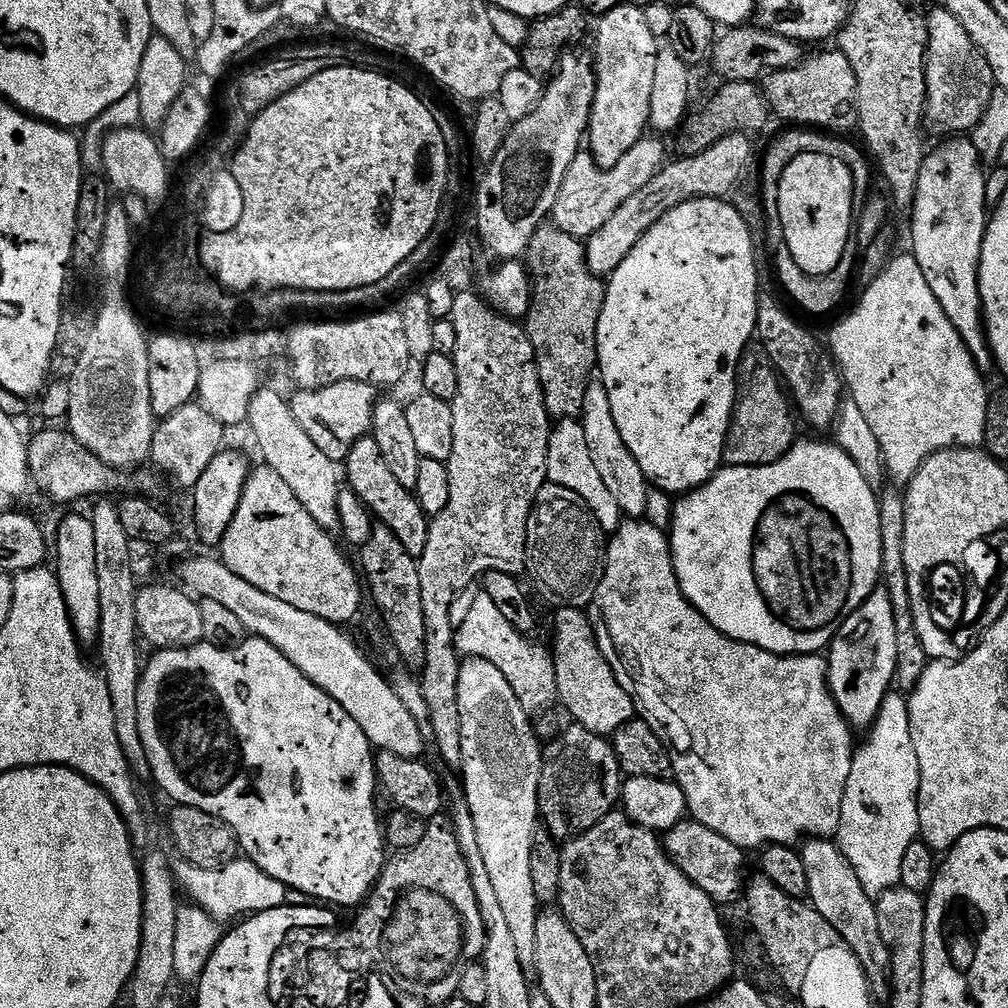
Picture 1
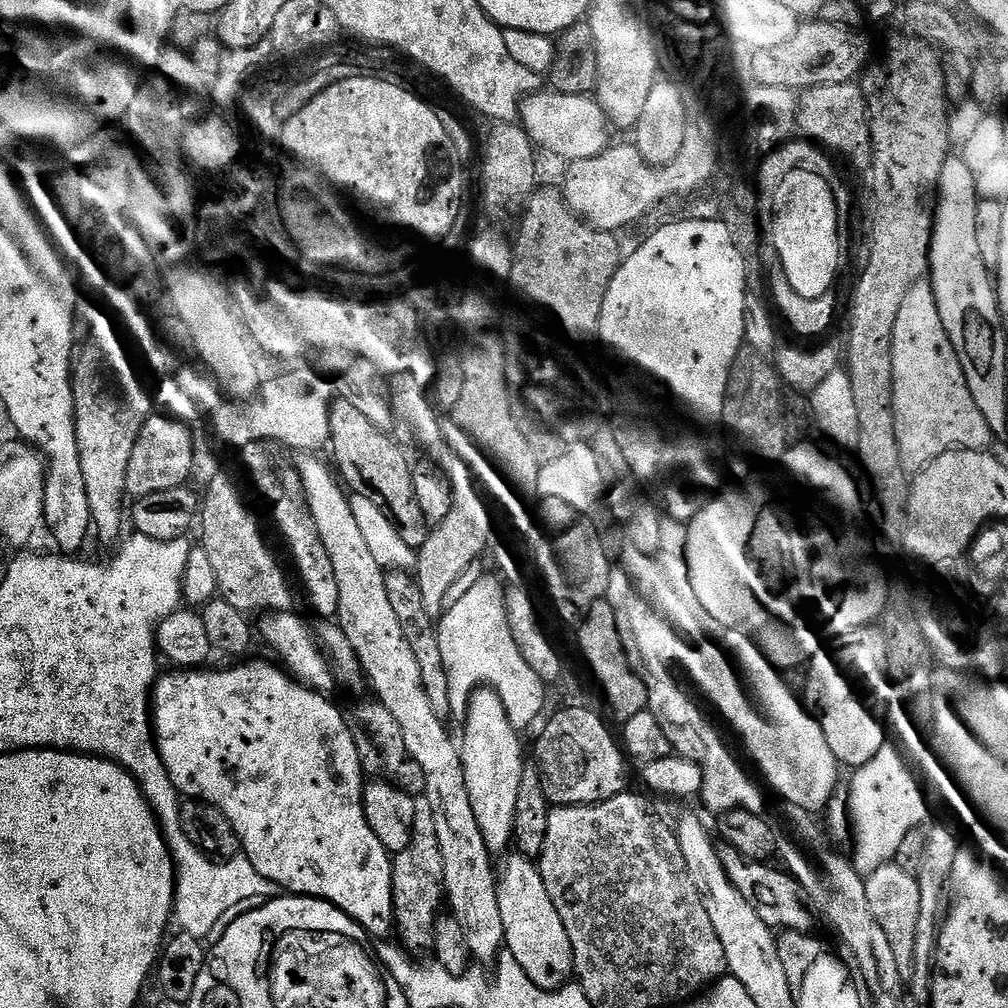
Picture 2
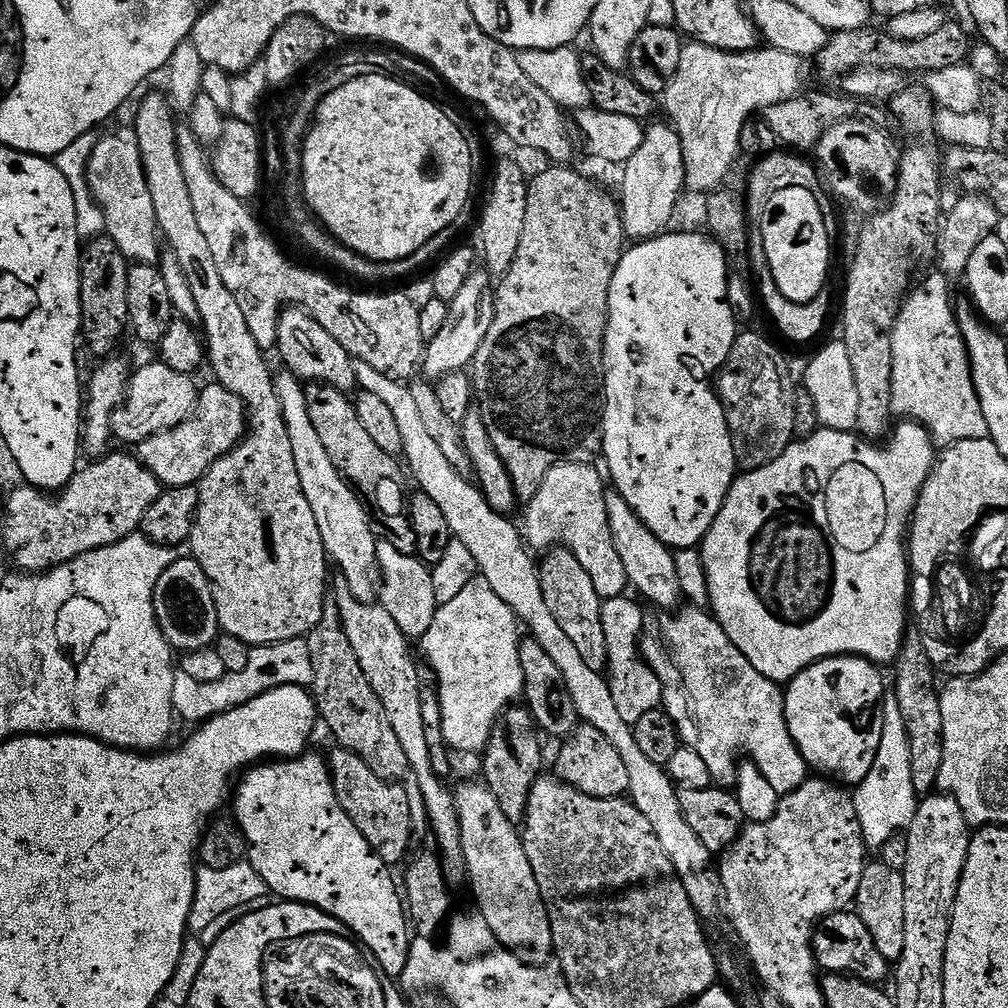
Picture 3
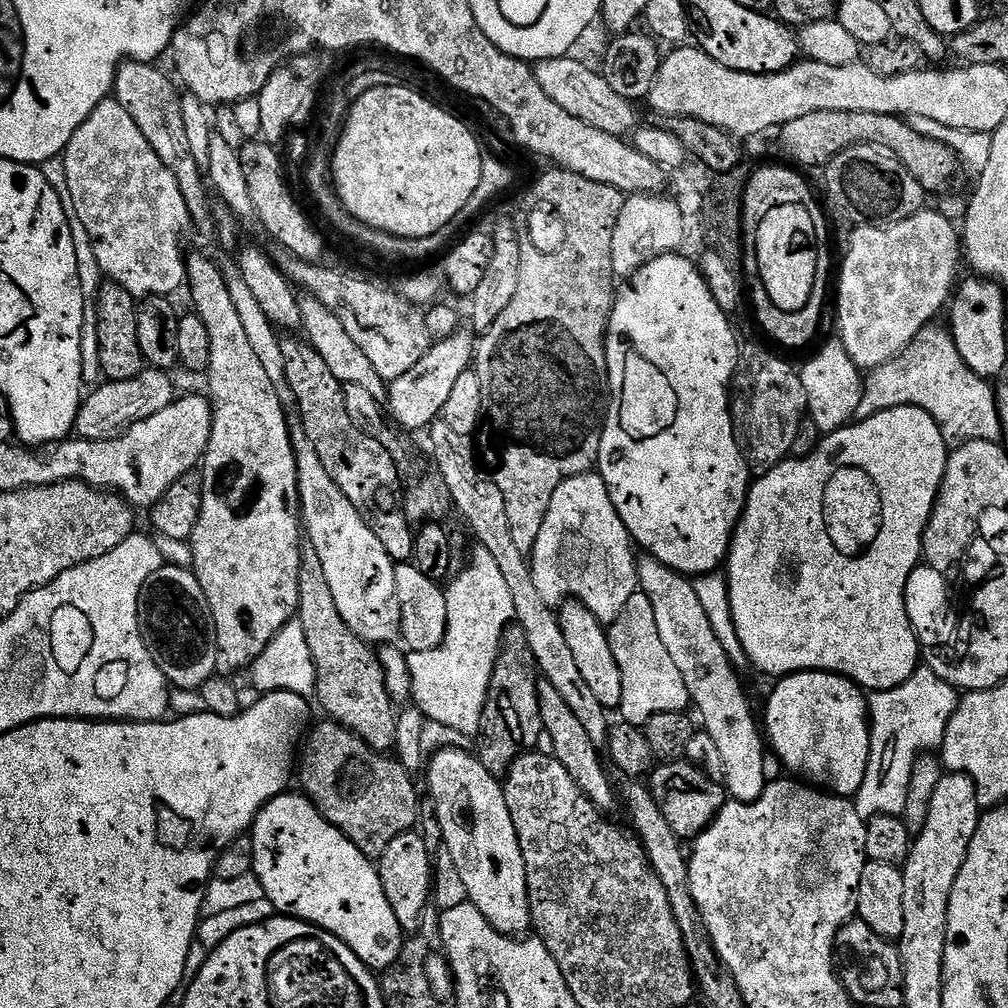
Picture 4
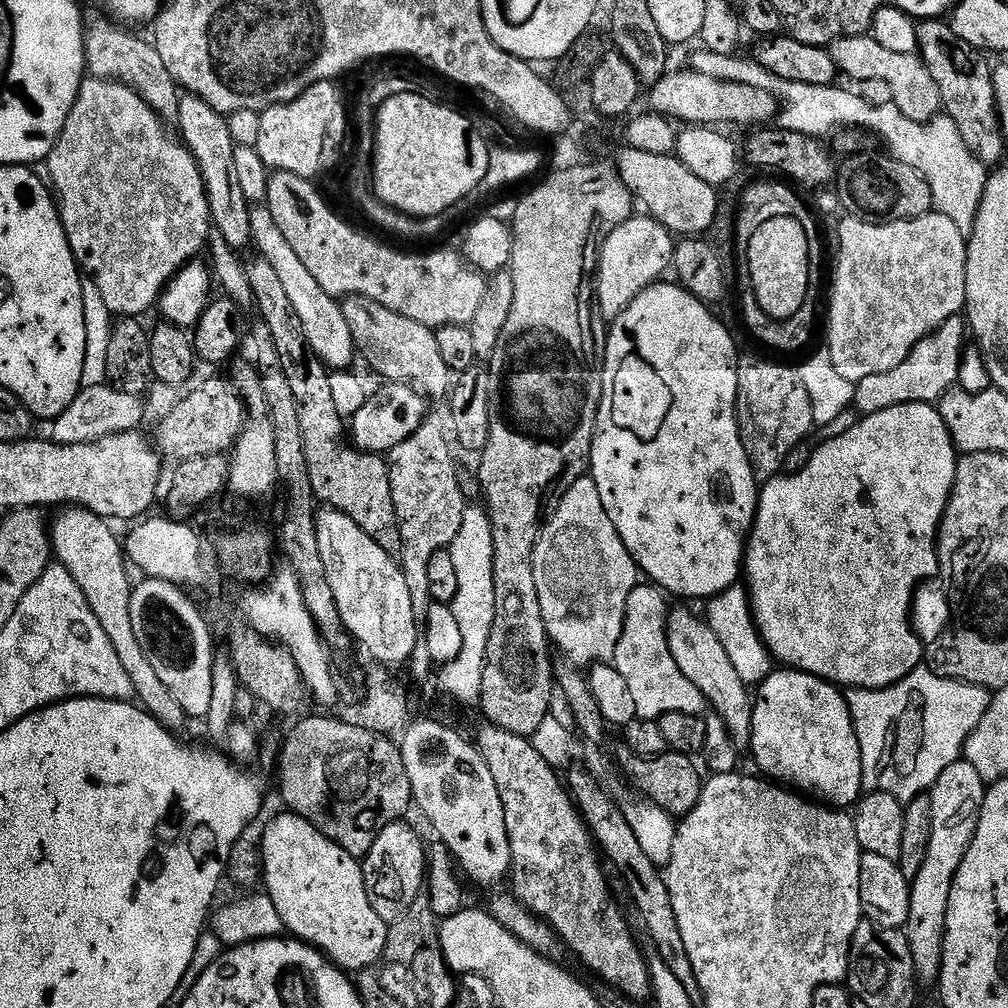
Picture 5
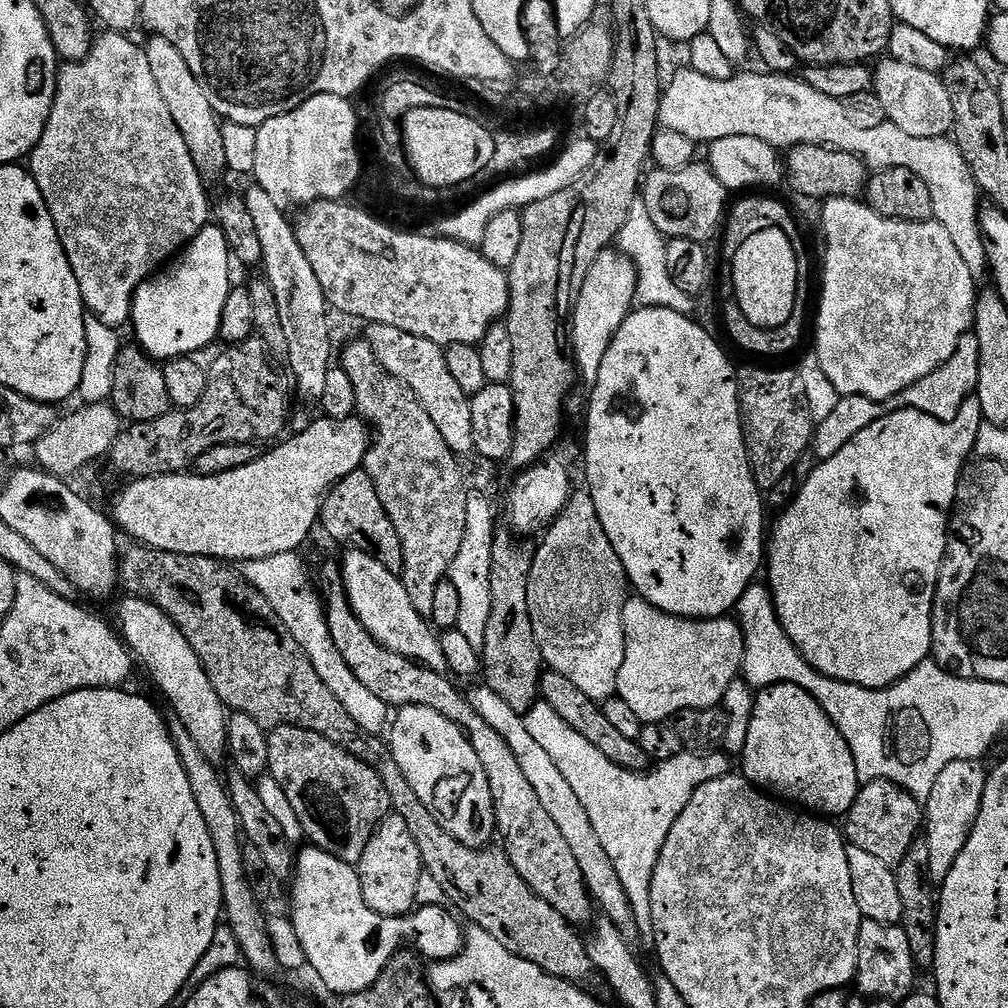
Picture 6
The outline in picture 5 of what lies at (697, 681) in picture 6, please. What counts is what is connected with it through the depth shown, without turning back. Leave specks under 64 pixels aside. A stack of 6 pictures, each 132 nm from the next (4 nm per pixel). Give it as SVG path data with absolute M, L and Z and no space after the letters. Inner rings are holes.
M651 582L637 584L634 590L630 590L630 598L626 598L626 618L622 638L618 638L614 666L618 674L626 678L626 687L634 697L636 714L641 720L659 720L675 712L698 716L706 708L702 690L698 690L698 686L694 686L694 682L690 682L690 678L678 670L678 662L674 662L674 654L670 654L669 611L669 597Z

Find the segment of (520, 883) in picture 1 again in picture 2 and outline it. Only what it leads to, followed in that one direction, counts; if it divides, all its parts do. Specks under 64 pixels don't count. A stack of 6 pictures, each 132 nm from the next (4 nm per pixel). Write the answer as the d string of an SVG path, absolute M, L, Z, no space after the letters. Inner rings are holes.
M477 689L468 699L468 714L463 717L464 744L459 745L462 770L466 774L466 794L470 794L470 806L474 806L474 818L478 818L478 830L486 842L489 853L507 853L514 840L514 814L518 810L518 786L522 786L522 774L526 767L524 748L520 745L521 733L516 732L502 706L502 700L491 689Z

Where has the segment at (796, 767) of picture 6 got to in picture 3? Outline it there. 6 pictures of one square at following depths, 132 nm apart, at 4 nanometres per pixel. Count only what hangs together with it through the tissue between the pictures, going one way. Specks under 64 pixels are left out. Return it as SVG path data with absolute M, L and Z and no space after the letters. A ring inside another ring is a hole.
M829 656L826 660L811 664L809 668L803 668L797 676L787 681L786 687L783 689L784 713L786 714L786 726L790 730L790 738L794 738L809 769L816 771L817 768L820 771L817 773L821 777L831 778L844 786L858 786L864 781L866 774L870 774L870 766L874 766L874 758L878 758L878 746L882 743L882 726L884 725L884 709L881 705L885 703L886 695L884 696L884 676L880 672L883 671L877 665L871 664L869 660L863 660L861 656Z

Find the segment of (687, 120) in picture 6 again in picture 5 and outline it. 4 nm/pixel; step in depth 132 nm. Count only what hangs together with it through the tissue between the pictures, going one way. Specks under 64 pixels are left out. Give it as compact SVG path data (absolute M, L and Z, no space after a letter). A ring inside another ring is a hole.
M707 50L699 51L688 60L687 67L691 71L706 74L715 80L754 86L775 96L782 105L778 112L778 124L781 128L798 130L817 138L831 137L837 130L845 128L859 128L873 137L881 136L892 159L918 170L918 174L926 178L935 211L950 218L950 222L954 222L954 226L958 226L958 230L966 238L971 236L990 172L970 150L964 135L948 115L938 115L927 124L914 122L911 118L906 118L906 114L902 114L902 110L898 110L898 106L893 103L874 106L855 91L847 92L841 86L815 88L809 84L786 82L767 72L755 58L743 60L743 55L740 54L723 56Z

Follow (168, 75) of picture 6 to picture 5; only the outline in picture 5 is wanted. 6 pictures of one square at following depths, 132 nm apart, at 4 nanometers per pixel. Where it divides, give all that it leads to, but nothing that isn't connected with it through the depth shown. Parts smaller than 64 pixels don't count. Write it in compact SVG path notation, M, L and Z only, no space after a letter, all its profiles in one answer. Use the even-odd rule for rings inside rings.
M184 94L180 98L178 127L180 127L179 139L196 159L196 165L204 179L215 231L221 232L231 248L243 250L244 247L249 247L252 244L250 230L252 208L246 195L242 194L241 183L237 179L234 162L237 145L232 141L227 119L221 113L215 112L200 96Z

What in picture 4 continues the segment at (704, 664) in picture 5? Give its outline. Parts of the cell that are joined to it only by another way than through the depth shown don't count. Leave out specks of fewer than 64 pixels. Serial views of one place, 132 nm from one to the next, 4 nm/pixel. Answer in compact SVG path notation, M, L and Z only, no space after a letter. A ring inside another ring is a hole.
M647 554L639 557L636 578L639 591L644 592L646 598L650 598L650 606L654 606L658 634L674 666L678 666L682 673L688 699L700 711L699 723L720 751L727 795L738 802L754 802L762 798L762 790L770 782L764 769L766 740L757 713L756 716L752 713L752 704L744 693L741 673L733 668L726 650L722 650L722 642L718 642L710 626L710 618L706 618L698 603L695 583Z

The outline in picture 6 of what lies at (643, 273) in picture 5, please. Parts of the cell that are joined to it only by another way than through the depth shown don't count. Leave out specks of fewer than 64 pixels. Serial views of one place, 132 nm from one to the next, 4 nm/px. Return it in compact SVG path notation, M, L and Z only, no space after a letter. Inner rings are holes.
M604 250L597 256L600 257L596 261L593 259L583 273L582 283L574 296L570 317L570 355L579 379L585 380L585 385L588 386L595 384L598 370L602 366L602 358L606 358L606 350L610 350L610 342L614 334L620 329L622 322L628 317L629 312L633 311L636 304L636 268L632 265L632 261L619 250Z

